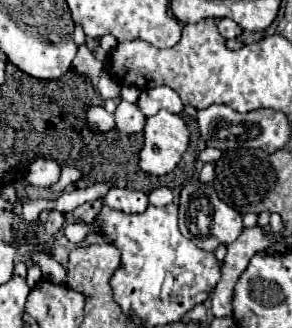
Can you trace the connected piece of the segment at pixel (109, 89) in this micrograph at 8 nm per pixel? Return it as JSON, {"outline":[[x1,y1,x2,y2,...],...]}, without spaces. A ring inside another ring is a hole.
{"outline":[[103,74,99,78,99,86,97,86,99,94,105,98,105,100,117,100,121,96,121,86,117,80,113,80,109,74]]}

